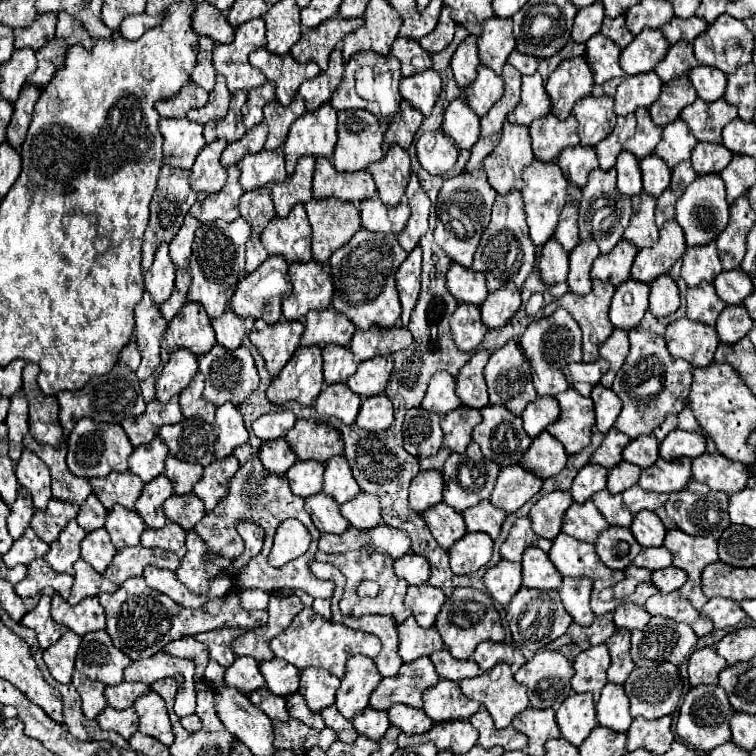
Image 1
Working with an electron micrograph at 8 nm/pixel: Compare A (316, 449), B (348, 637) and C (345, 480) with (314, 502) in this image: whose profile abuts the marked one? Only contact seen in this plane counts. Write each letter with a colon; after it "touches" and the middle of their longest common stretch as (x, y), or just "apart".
A: apart
B: apart
C: touches (331, 496)

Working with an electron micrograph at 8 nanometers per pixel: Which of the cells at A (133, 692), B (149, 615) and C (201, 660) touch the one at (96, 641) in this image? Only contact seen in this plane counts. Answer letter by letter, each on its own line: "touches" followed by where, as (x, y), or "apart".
A: touches (114, 684)
B: touches (116, 647)
C: apart

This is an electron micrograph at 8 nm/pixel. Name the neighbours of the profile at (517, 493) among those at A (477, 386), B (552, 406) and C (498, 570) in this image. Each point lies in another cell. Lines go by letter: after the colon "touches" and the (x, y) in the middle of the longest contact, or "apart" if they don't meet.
A: apart
B: apart
C: apart

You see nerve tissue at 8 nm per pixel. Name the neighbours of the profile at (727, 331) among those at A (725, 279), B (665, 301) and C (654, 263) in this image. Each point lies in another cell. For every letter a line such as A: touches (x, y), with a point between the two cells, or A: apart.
A: touches (733, 304)
B: apart
C: apart

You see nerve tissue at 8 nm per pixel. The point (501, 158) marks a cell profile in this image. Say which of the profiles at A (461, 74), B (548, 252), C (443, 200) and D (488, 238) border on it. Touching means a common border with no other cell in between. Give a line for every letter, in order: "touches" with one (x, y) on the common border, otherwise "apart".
A: apart
B: apart
C: touches (488, 182)
D: touches (509, 190)

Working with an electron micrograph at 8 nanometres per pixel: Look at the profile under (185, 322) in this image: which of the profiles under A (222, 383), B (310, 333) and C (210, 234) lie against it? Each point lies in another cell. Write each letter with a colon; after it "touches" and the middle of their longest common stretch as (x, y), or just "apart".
A: touches (207, 350)
B: apart
C: touches (202, 306)

